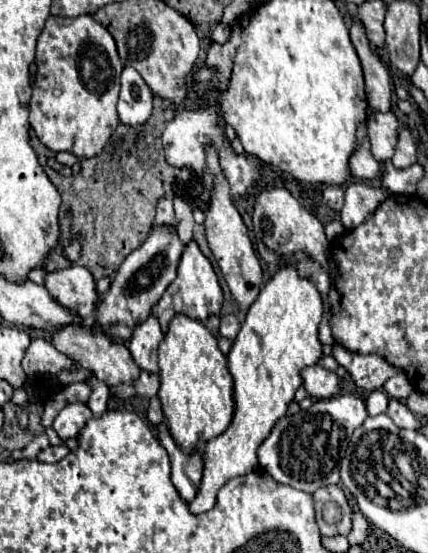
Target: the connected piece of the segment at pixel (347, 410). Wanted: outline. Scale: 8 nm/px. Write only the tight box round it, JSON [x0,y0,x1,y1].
[257,394,367,492]

